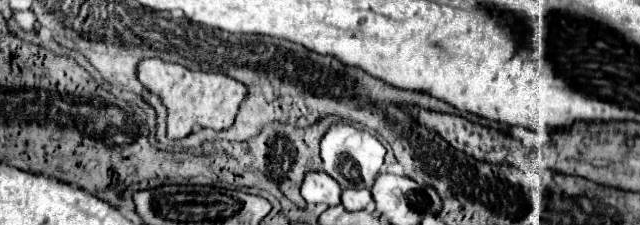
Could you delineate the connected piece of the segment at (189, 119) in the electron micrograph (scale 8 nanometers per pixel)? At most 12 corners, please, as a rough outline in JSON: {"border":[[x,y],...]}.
{"border":[[160,58],[136,76],[166,106],[166,136],[228,130],[240,80]]}

